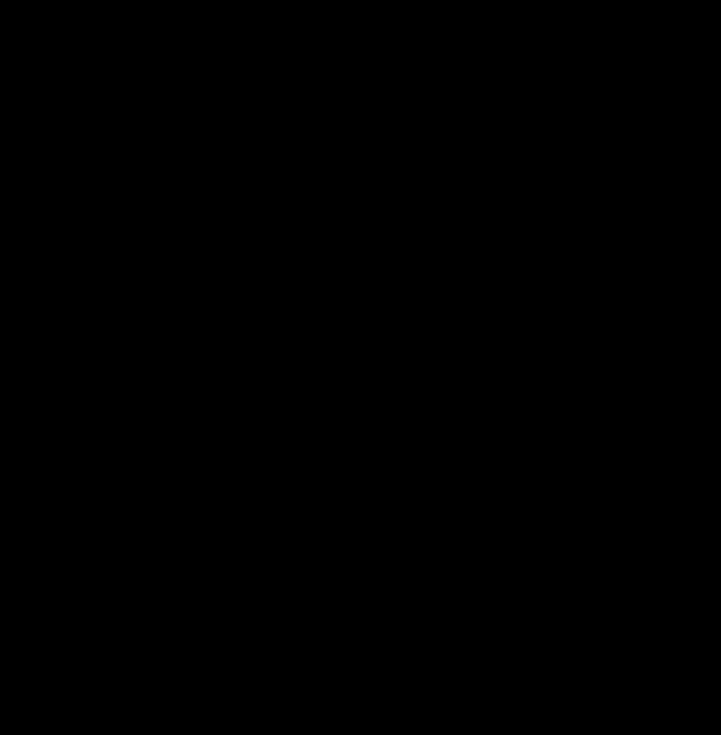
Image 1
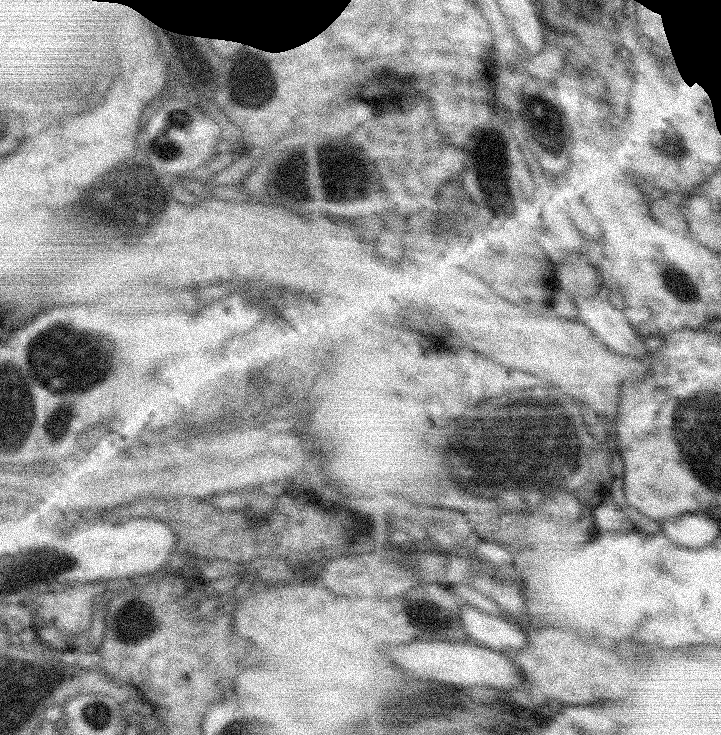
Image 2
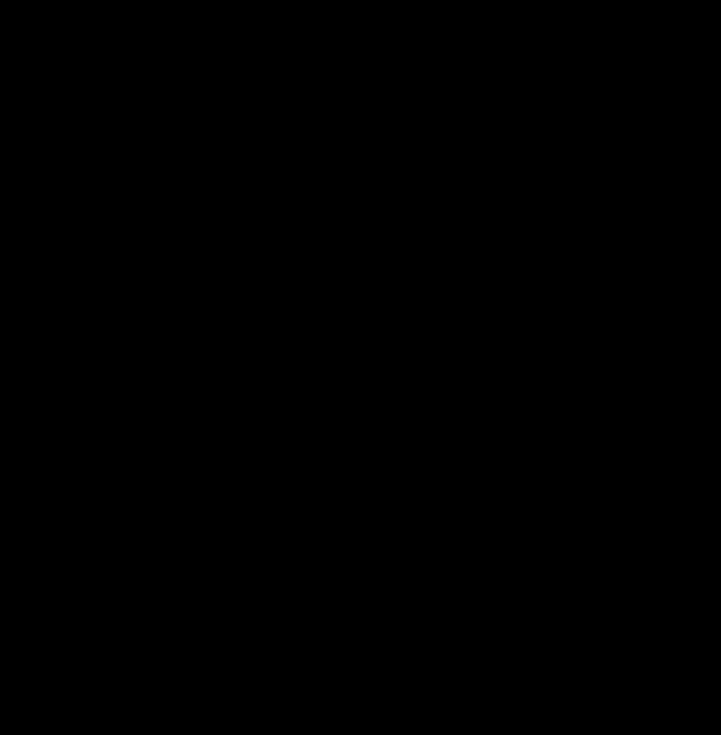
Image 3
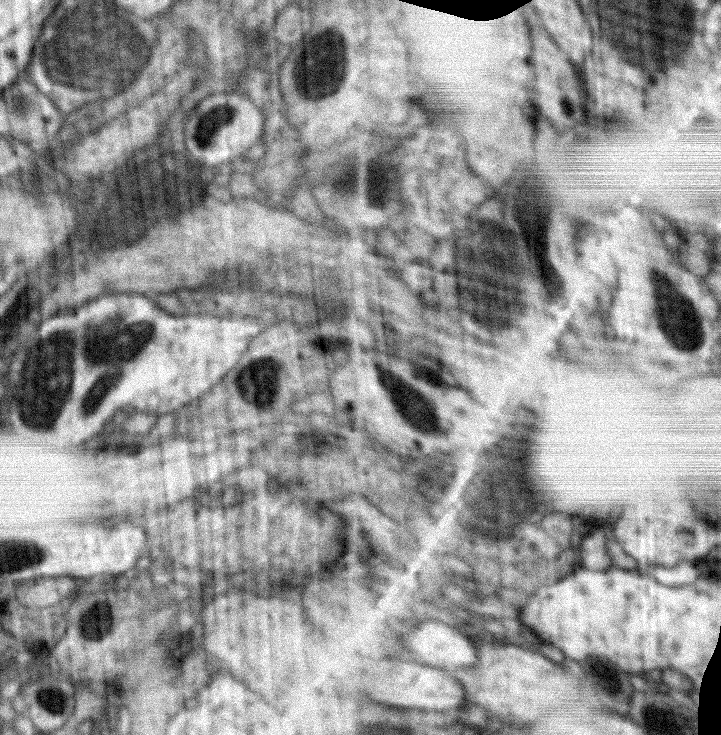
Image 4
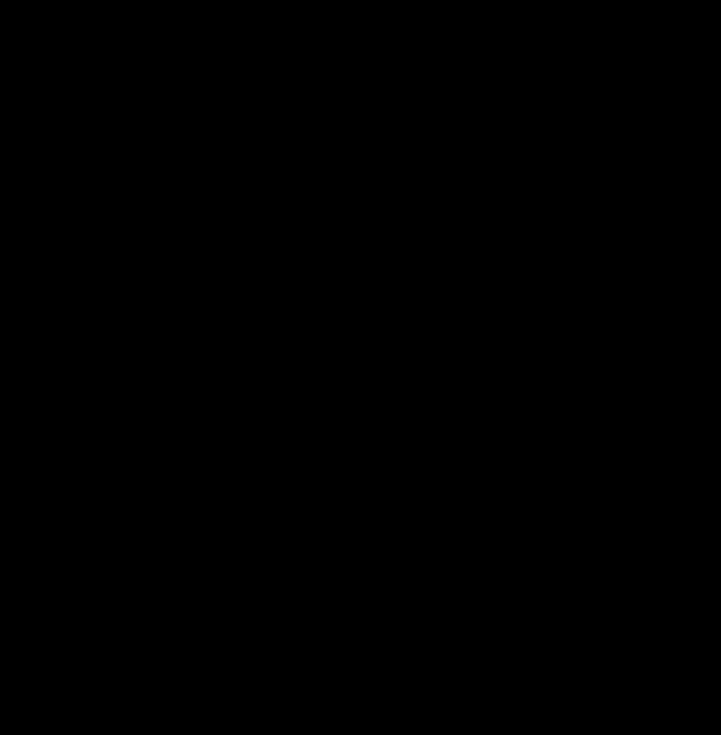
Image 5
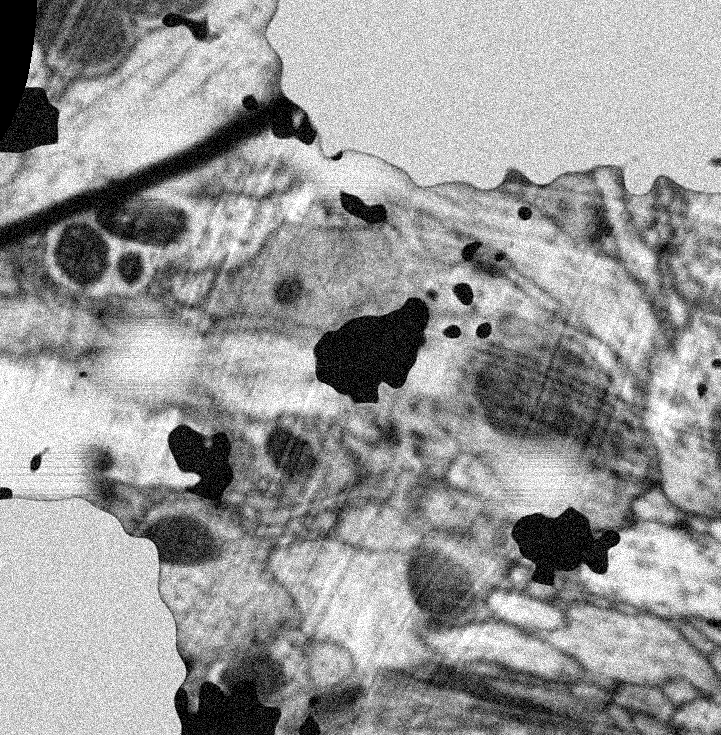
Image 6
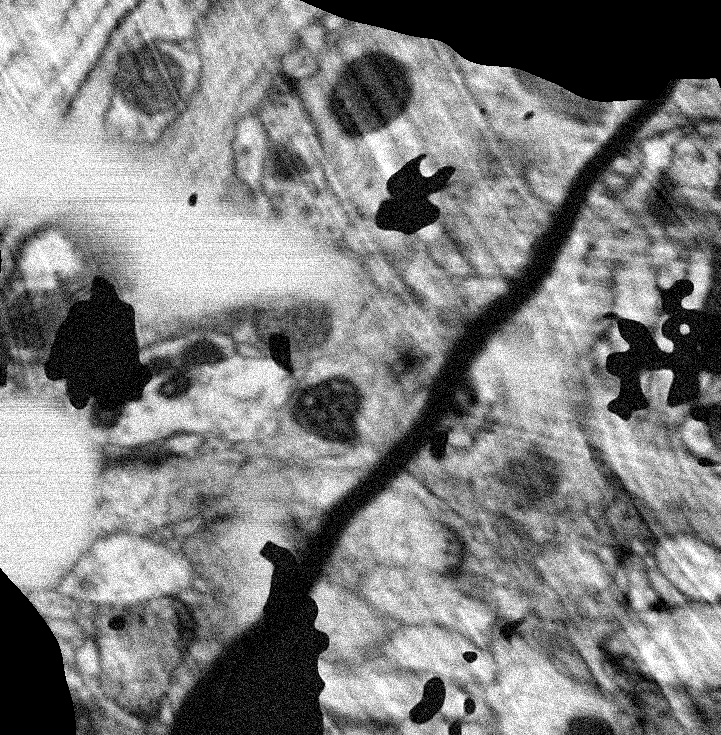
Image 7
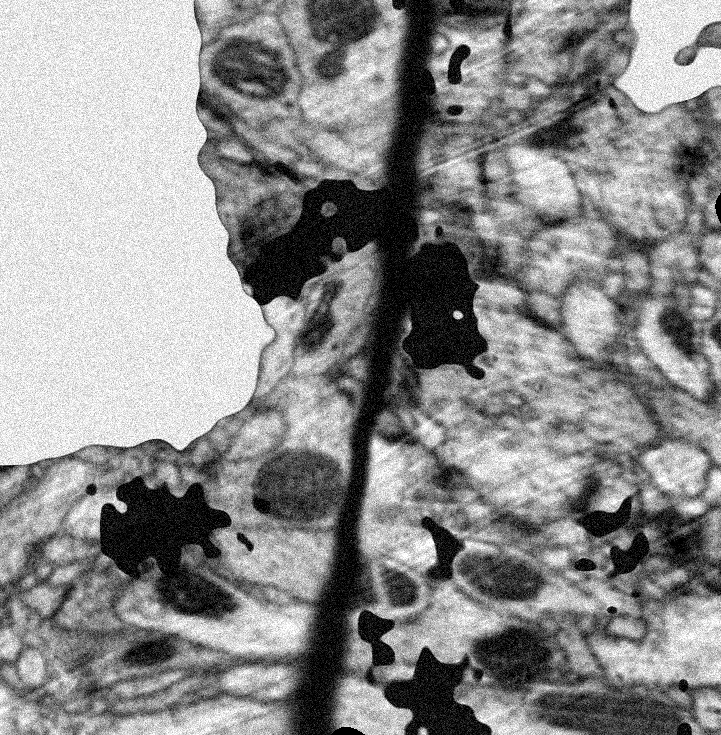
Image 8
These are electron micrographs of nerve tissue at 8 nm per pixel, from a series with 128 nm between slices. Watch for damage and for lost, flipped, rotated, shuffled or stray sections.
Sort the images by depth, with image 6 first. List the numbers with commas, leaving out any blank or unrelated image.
6, 2, 4, 7, 8

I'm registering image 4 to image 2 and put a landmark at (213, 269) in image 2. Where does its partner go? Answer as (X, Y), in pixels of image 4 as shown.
(243, 277)

